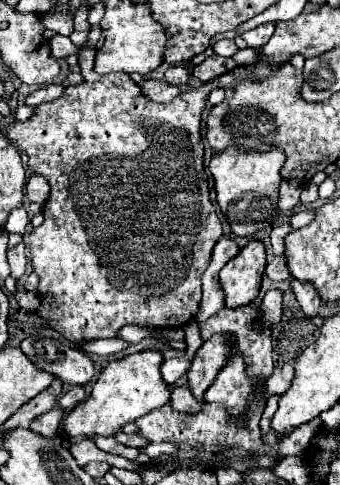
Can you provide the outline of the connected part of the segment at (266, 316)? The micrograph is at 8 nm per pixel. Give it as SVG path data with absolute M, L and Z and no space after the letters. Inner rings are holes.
M268 290L262 298L262 306L260 306L260 312L262 312L262 320L264 324L268 326L274 326L280 316L282 316L282 298L284 298L284 292L282 290Z

